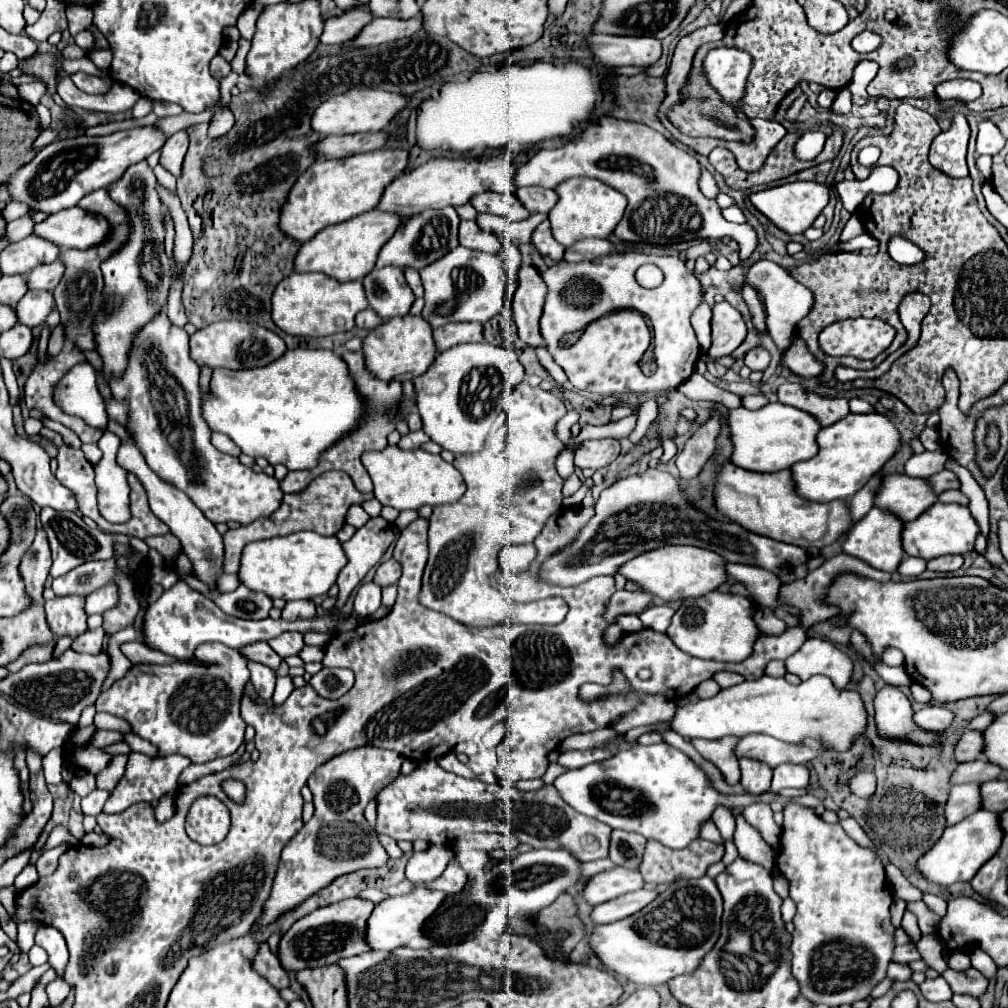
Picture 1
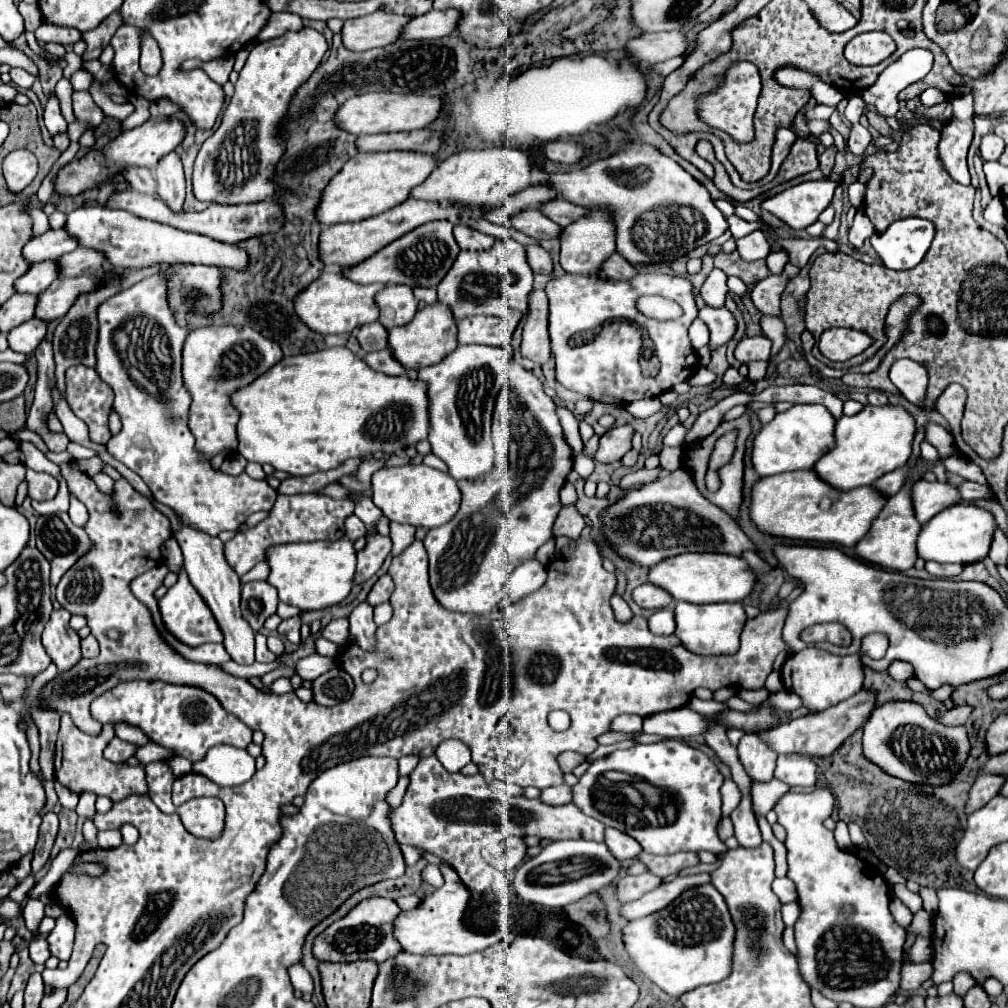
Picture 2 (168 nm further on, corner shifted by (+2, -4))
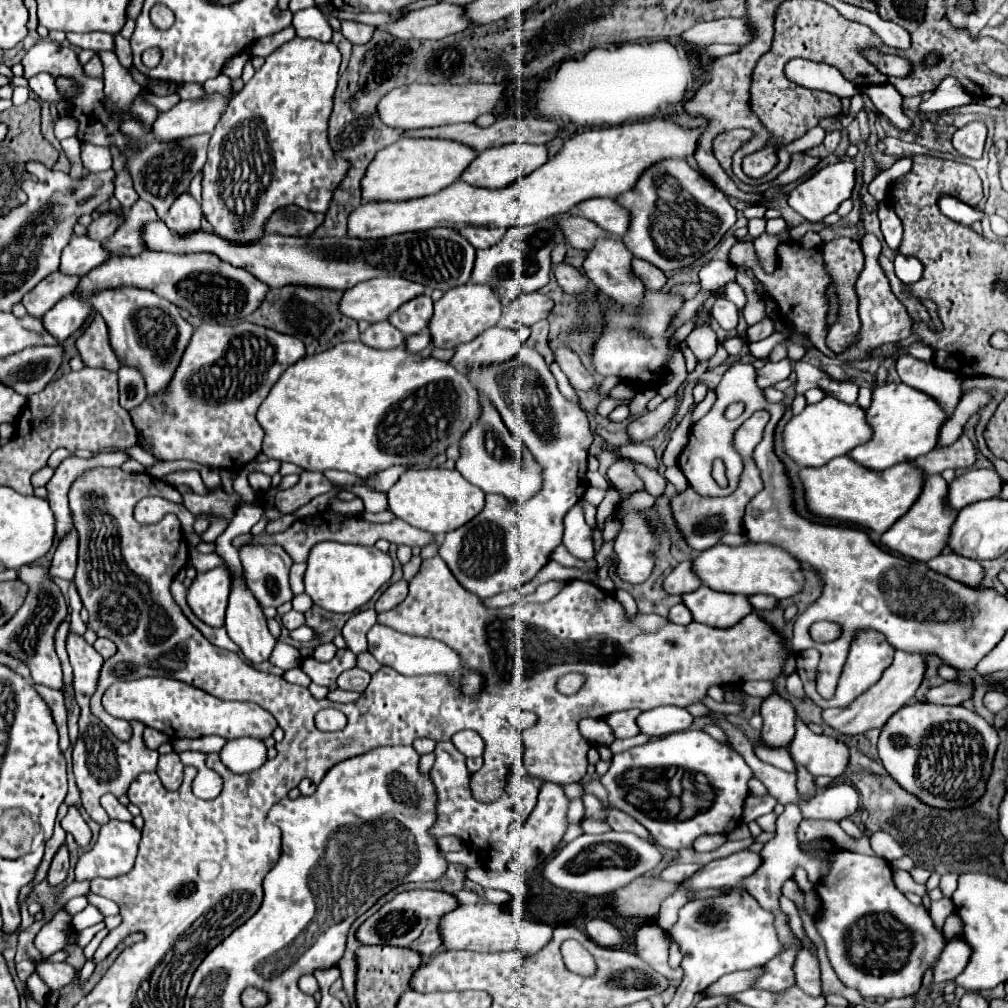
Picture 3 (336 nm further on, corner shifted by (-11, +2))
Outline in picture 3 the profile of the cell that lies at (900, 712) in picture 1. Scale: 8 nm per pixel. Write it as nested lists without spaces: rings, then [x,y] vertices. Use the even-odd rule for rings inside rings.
[[[912,703],[896,711],[882,727],[878,753],[888,775],[924,805],[962,809],[980,801],[992,773],[1000,737],[978,713],[956,705]]]

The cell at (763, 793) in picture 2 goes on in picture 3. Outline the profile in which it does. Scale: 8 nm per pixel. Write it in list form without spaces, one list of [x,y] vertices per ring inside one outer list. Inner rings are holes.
[[[758,743],[754,749],[756,749],[756,755],[762,761],[766,761],[770,765],[776,765],[776,767],[782,767],[782,769],[788,769],[788,771],[794,773],[794,761],[792,761],[786,747],[764,747],[762,743]]]

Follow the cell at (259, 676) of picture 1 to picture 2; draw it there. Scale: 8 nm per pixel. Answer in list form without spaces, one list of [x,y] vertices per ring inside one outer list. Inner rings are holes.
[[[177,515],[177,523],[179,529],[173,533],[173,537],[177,539],[183,557],[185,557],[185,571],[189,575],[191,585],[197,589],[197,593],[203,597],[203,601],[209,605],[209,609],[213,611],[213,617],[217,619],[223,635],[225,635],[225,649],[231,655],[231,659],[239,665],[251,665],[255,663],[255,643],[253,643],[253,629],[249,627],[249,623],[241,617],[241,607],[239,607],[239,591],[241,591],[241,583],[239,583],[239,575],[235,575],[233,567],[227,563],[225,553],[223,553],[223,541],[219,537],[213,537],[209,533],[203,533],[195,527],[187,527],[187,523],[181,523],[179,515]]]

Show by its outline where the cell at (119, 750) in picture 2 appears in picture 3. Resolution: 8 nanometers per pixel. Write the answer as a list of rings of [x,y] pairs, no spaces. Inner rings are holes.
[[[144,729],[144,741],[150,749],[158,749],[164,741],[168,739],[168,735],[164,735],[162,731],[156,731],[156,729]]]

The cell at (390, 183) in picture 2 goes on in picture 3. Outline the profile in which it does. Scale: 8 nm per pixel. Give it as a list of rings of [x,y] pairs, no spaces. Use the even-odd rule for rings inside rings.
[[[402,137],[390,147],[382,149],[362,181],[362,197],[366,201],[406,201],[424,195],[434,195],[460,179],[464,169],[478,155],[476,149],[452,139]]]

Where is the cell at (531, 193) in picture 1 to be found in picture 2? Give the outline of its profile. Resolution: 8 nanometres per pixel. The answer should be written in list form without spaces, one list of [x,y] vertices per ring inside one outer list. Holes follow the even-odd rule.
[[[551,199],[549,203],[541,203],[537,209],[539,209],[547,219],[551,219],[553,223],[557,223],[557,225],[561,225],[561,227],[565,227],[567,223],[571,223],[571,221],[579,219],[581,215],[585,215],[585,209],[583,209],[583,207],[573,205],[573,203],[565,201],[565,199]]]

